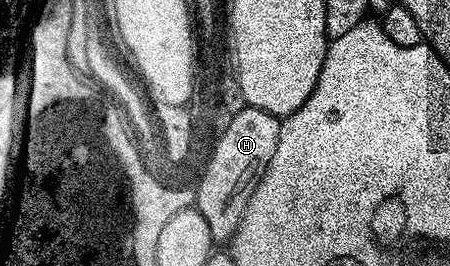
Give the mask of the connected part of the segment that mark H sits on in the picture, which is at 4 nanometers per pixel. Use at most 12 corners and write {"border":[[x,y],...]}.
{"border":[[246,106],[215,139],[194,203],[231,241],[281,117]]}

